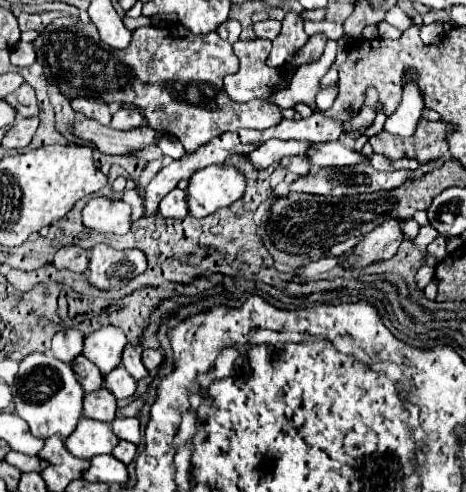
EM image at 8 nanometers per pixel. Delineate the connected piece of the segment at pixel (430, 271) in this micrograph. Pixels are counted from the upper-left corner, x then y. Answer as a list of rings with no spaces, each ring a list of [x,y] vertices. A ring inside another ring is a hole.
[[[424,265],[421,267],[416,275],[416,291],[422,291],[425,289],[429,281],[434,277],[435,269]]]

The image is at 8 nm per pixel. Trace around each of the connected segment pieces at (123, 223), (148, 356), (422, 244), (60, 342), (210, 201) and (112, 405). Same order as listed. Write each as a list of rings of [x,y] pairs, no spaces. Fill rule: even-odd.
[[[92,198],[82,210],[86,228],[102,234],[126,234],[130,230],[130,204],[112,198]]]
[[[144,350],[142,352],[142,362],[148,370],[156,370],[162,364],[162,360],[164,360],[164,356],[160,350]]]
[[[422,226],[420,228],[420,232],[418,232],[418,236],[412,240],[420,250],[426,250],[426,246],[434,240],[438,236],[438,232],[432,228],[432,226]]]
[[[78,330],[58,332],[52,340],[52,354],[66,364],[72,364],[74,358],[82,354],[82,350],[84,350],[84,334],[80,334]]]
[[[206,166],[196,170],[188,180],[188,214],[204,218],[230,206],[244,194],[244,174],[230,166]]]
[[[106,388],[90,392],[84,396],[84,414],[92,420],[112,422],[116,418],[116,398]]]

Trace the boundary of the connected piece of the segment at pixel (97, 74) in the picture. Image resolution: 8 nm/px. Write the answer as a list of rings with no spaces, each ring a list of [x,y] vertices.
[[[56,18],[38,34],[32,42],[36,48],[36,62],[42,64],[44,76],[48,82],[56,84],[60,92],[68,98],[100,98],[106,104],[122,102],[134,104],[142,116],[146,118],[152,130],[166,130],[168,136],[174,136],[182,142],[186,152],[196,152],[200,146],[208,144],[212,138],[240,128],[266,130],[276,126],[282,120],[282,110],[276,104],[254,98],[252,102],[232,102],[222,88],[222,80],[226,74],[234,74],[239,70],[239,60],[232,52],[232,44],[222,40],[216,32],[194,36],[182,24],[176,28],[138,28],[132,34],[132,42],[124,50],[114,50],[100,40],[100,34],[92,22],[82,24],[78,18]]]

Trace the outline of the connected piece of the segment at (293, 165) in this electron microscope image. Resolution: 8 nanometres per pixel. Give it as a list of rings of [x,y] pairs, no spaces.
[[[296,156],[296,158],[282,158],[276,166],[282,166],[282,168],[286,168],[290,174],[294,174],[294,176],[304,176],[304,174],[308,174],[308,170],[310,170],[310,164],[302,158],[302,156]]]

